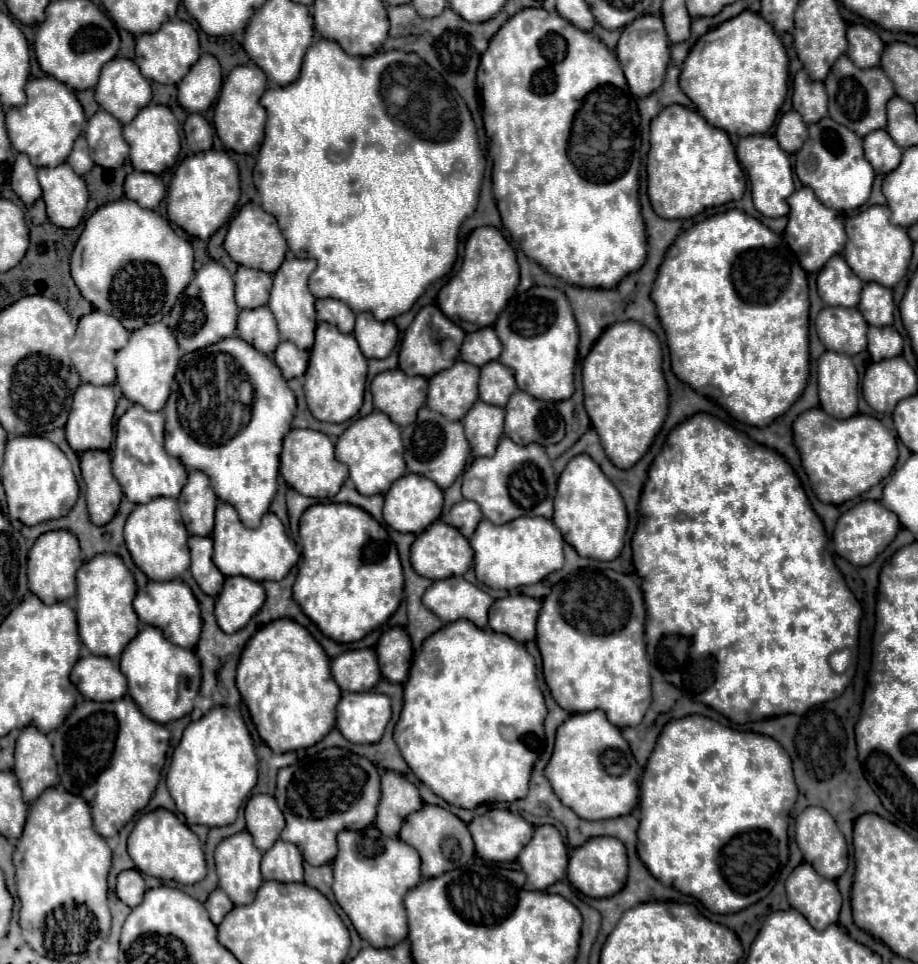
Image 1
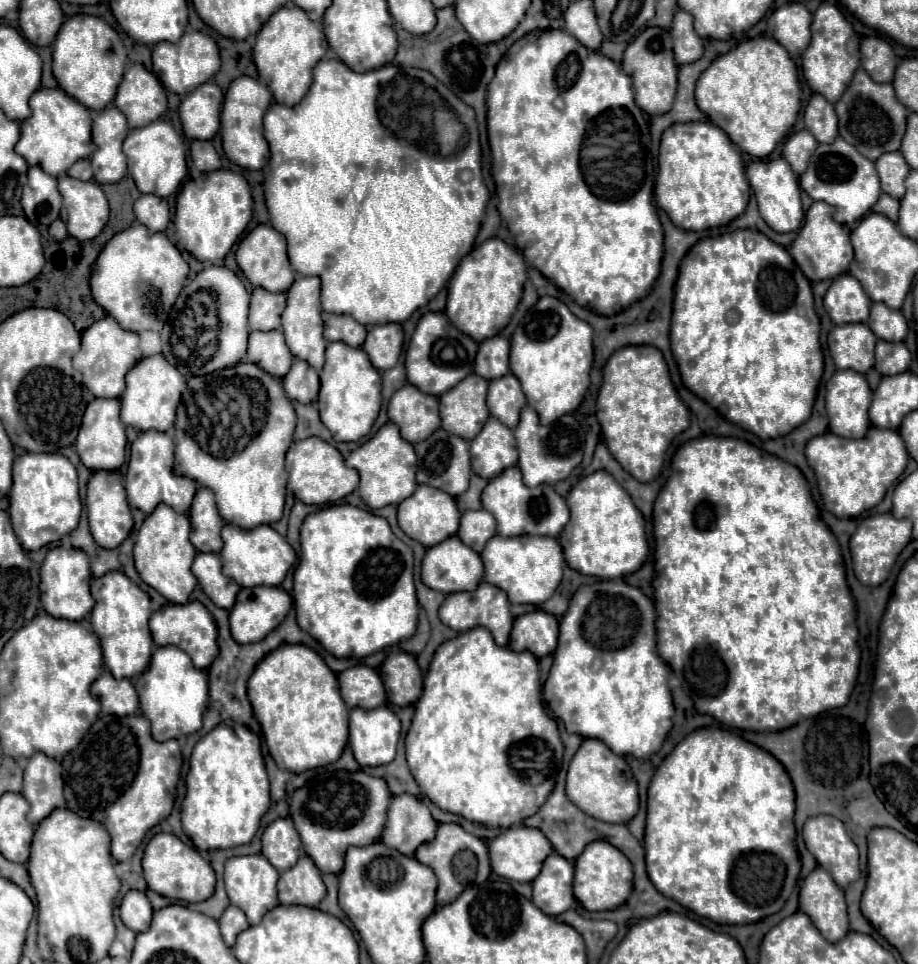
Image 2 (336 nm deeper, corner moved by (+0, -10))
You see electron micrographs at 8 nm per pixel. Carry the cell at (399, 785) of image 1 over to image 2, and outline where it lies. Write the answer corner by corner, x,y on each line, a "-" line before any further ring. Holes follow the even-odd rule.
411,794
393,796
387,826
383,830
385,836
381,838
385,846
395,848
405,856
413,856
421,844
435,838
435,832
437,822
421,800

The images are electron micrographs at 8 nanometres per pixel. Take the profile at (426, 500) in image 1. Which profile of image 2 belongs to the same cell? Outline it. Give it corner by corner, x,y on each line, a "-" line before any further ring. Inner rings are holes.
417,486
415,494
409,496
405,502
401,502
399,506
399,528
413,540
417,540
419,544
423,544
425,548
435,546
437,542
443,542
449,536
455,536
459,530
459,520
461,520
461,512
457,508
457,502
453,496
445,494
443,490
437,490
433,486

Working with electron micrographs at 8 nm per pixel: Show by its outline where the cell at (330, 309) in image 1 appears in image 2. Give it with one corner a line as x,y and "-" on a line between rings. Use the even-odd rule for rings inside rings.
323,314
325,322
325,338
327,340
339,340
347,346
361,348
367,336
367,330
363,324
355,322
351,316
337,316
337,314

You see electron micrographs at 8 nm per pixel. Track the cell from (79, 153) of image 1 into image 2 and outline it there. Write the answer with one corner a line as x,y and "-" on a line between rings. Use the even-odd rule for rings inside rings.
89,160
75,162
75,164
67,170
67,174
73,176
73,178
79,178
79,180
93,180
93,170
91,170

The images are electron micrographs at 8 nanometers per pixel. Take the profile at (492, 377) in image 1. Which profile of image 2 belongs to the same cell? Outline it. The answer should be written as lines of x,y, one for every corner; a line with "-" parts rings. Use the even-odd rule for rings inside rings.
513,374
491,380
487,404
491,416
495,416
509,428
515,428
519,424
519,412
525,406
525,394
521,390
519,380

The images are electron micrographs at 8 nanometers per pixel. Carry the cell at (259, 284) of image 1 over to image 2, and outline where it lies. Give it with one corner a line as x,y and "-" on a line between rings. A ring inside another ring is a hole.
255,288
251,294
249,328
251,330
277,330
281,328
281,314
285,310
285,294

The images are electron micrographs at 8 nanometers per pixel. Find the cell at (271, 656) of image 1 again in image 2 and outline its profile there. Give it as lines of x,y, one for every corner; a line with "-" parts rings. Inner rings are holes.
281,644
277,650
273,650
273,654
269,654
269,658
263,658
257,664
257,670
251,674
247,682
247,694
255,718
261,722
269,752
279,768
299,774
311,768
327,766
341,758
349,738
349,730
347,730
349,708
341,698
337,676
329,670
329,666
323,662
323,658
317,652
313,652
303,644

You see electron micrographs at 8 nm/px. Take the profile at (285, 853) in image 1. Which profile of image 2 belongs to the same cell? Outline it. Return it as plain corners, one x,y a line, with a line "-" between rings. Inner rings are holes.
303,854
299,862
285,870
279,878
279,902
283,906
317,908
325,894
327,888
321,880
321,874
307,854

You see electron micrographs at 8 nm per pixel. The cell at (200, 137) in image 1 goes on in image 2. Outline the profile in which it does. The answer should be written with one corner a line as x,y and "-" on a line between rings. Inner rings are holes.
195,140
191,144
191,160
193,160
195,168
201,170
201,172
211,172
211,170
219,170
221,168
221,158
215,152
211,142

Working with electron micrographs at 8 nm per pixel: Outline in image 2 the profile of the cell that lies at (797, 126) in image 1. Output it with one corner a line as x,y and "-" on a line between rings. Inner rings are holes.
807,130
795,132
783,146
783,158
791,164
795,174
803,174
807,170
807,162
817,148
817,140

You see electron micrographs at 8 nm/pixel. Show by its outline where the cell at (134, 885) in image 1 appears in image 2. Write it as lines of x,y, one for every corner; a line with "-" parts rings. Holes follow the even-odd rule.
129,890
119,906
121,912
121,920
123,924
133,930
133,932
145,932
151,926
151,916
153,916
153,908
147,900
147,896
139,890

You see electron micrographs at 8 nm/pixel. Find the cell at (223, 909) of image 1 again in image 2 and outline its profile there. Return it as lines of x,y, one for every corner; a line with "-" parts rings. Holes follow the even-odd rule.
229,906
221,920
219,920
219,926
221,926
221,936
225,940
227,946
233,946
235,944
235,938
249,928
249,922
245,918
245,914
237,908
237,906

